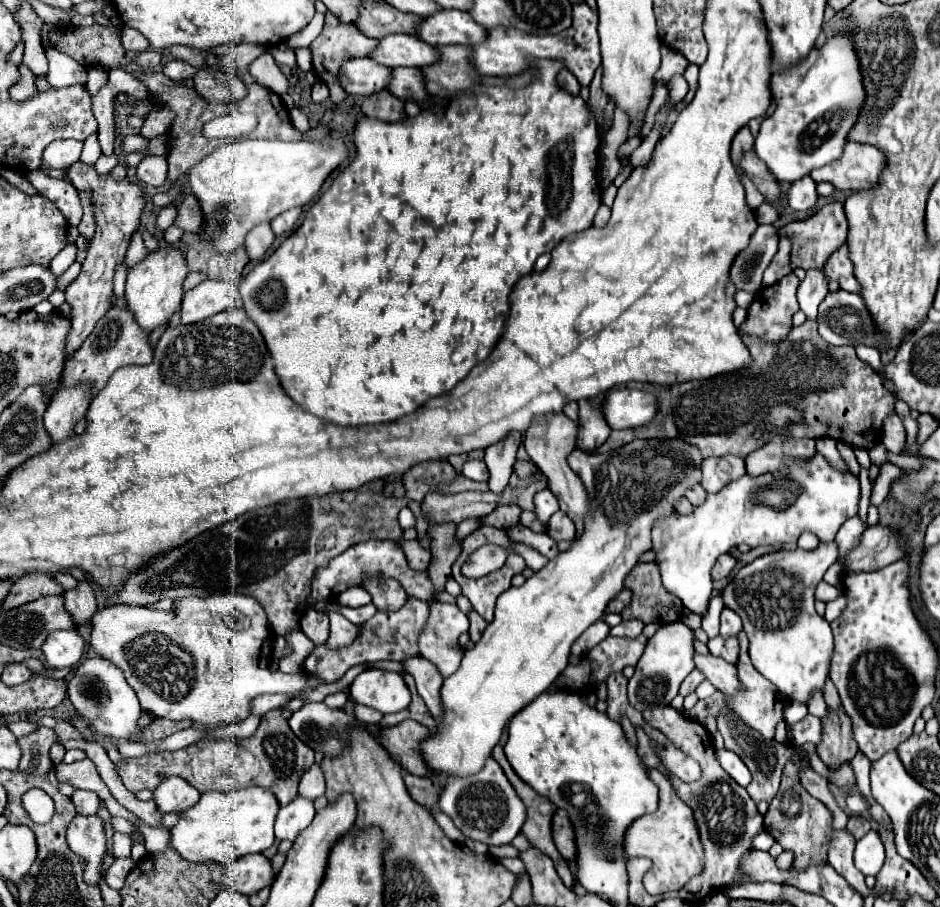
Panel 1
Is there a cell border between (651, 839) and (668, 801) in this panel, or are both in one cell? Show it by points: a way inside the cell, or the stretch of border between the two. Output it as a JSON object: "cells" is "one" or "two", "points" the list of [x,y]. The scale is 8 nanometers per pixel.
{"cells":"one","points":[[666,820]]}

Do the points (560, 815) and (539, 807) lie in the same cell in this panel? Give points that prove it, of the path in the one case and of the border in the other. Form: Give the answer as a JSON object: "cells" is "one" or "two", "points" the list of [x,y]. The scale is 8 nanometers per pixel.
{"cells":"two","points":[[556,809],[553,816],[554,843],[561,856],[567,861]]}

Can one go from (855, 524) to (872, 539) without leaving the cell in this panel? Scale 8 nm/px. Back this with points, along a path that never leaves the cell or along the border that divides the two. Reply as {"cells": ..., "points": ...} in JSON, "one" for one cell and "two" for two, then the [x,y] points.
{"cells":"two","points":[[843,563],[845,556],[850,551],[852,551],[853,546],[856,546],[858,544],[858,541],[861,539],[862,533],[866,530],[866,527]]}

